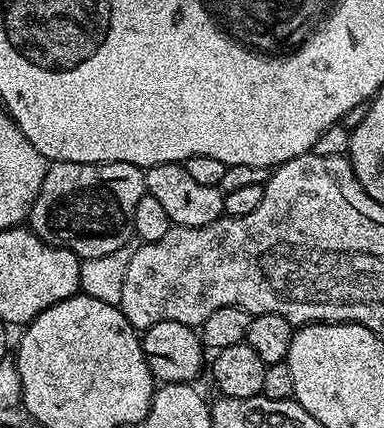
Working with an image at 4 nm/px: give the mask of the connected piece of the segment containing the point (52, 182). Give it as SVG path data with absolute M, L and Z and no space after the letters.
M55 161L47 168L44 183L40 183L40 191L30 208L28 228L46 244L70 249L80 259L108 255L108 251L116 251L132 240L136 203L146 193L146 174L132 163L106 161L102 165L89 165Z

